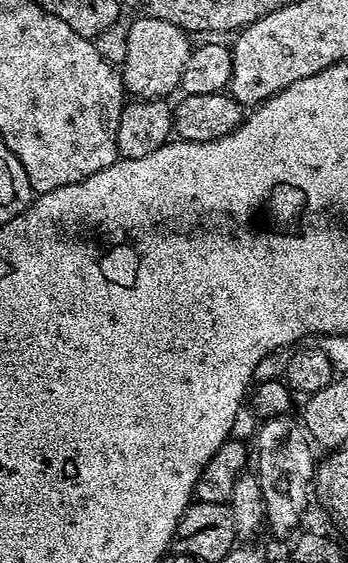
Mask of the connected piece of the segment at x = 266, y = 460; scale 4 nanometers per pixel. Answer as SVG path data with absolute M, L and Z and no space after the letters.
M279 415L275 419L262 420L258 425L259 436L255 439L255 447L259 450L259 468L257 474L259 476L259 484L263 487L263 500L265 501L265 509L267 510L266 526L272 527L277 534L283 535L287 531L287 527L291 527L295 523L295 519L299 519L303 515L303 510L307 507L311 495L313 499L313 484L315 482L315 473L317 470L317 458L311 452L313 448L312 440L303 429L303 424L298 418L291 419L287 415Z

